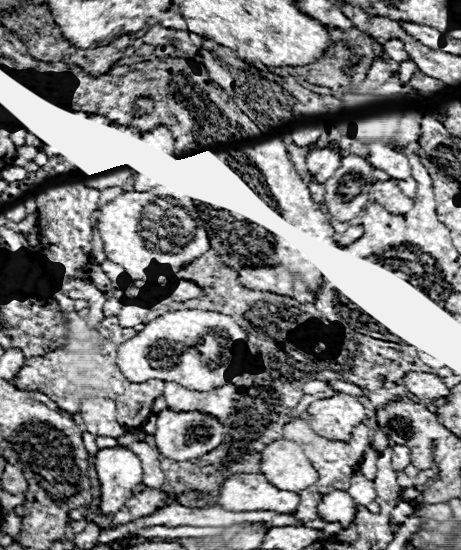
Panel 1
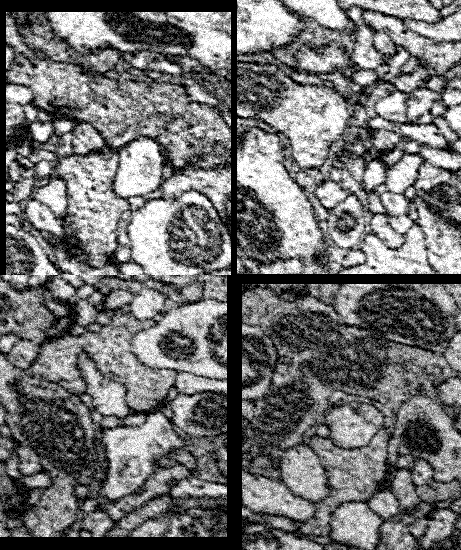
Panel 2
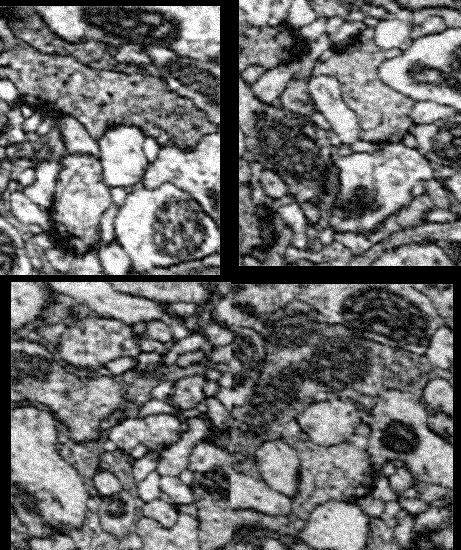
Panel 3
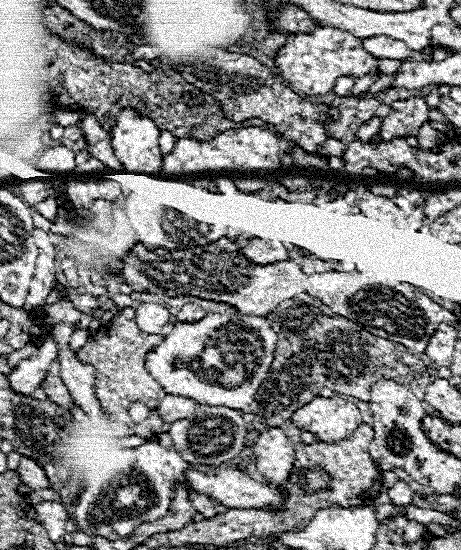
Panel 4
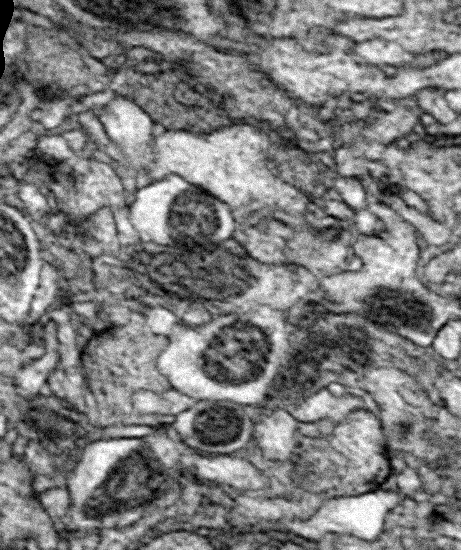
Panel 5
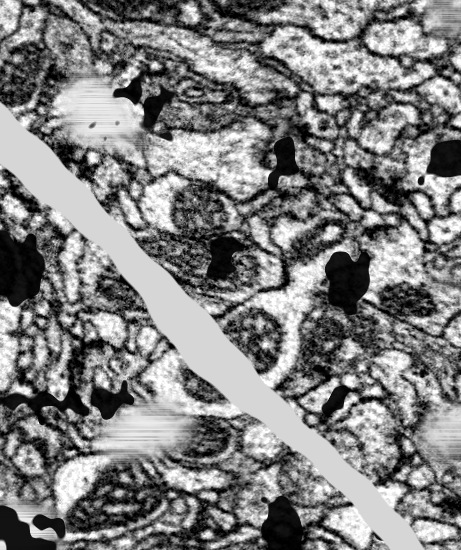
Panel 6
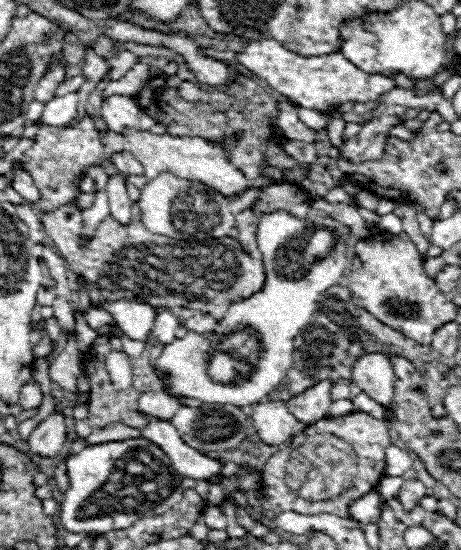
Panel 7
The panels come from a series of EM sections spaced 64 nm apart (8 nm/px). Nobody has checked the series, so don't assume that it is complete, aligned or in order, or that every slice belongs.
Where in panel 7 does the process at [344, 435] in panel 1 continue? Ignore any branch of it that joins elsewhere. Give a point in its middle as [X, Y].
[307, 408]

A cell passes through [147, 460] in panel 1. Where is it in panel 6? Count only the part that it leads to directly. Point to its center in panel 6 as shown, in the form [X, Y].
[228, 521]

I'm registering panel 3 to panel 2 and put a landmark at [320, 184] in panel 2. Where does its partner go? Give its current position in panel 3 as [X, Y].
[94, 468]

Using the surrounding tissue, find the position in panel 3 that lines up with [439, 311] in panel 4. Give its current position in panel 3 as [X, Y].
[439, 316]

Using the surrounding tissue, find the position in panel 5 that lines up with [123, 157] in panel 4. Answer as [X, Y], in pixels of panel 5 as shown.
[119, 148]

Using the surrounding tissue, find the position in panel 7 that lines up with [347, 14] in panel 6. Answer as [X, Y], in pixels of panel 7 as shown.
[331, 28]

